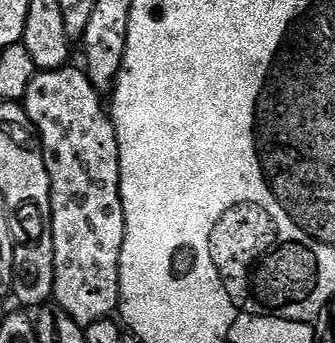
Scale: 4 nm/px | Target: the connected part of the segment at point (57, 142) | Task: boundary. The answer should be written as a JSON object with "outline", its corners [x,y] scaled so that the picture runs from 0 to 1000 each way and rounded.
{"outline":[[[197,187],[188,201],[128,201],[104,210],[96,233],[84,242],[75,277],[60,297],[75,318],[84,347],[113,385],[113,402],[125,420],[125,449],[131,452],[131,487],[143,487],[143,522],[149,525],[149,682],[143,700],[149,717],[161,723],[161,863],[158,886],[185,901],[239,950],[263,950],[290,936],[313,936],[331,921],[328,913],[355,898],[364,851],[358,848],[358,743],[370,720],[370,685],[376,682],[376,641],[370,638],[370,592],[364,589],[364,560],[358,557],[358,440],[352,437],[352,397],[340,379],[340,359],[331,332],[304,309],[307,286],[299,280],[281,245],[263,230],[254,198],[218,201],[218,187]]]}

